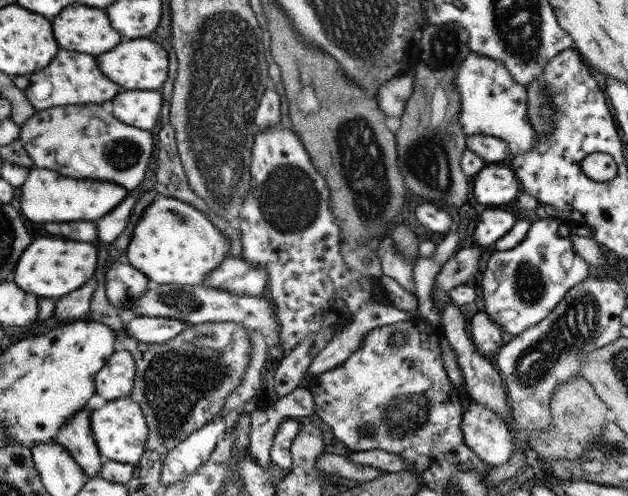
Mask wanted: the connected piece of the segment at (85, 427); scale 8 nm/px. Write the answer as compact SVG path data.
M81 409L77 412L64 424L55 441L65 447L73 459L79 462L89 480L100 476L103 465L92 429L91 409Z

